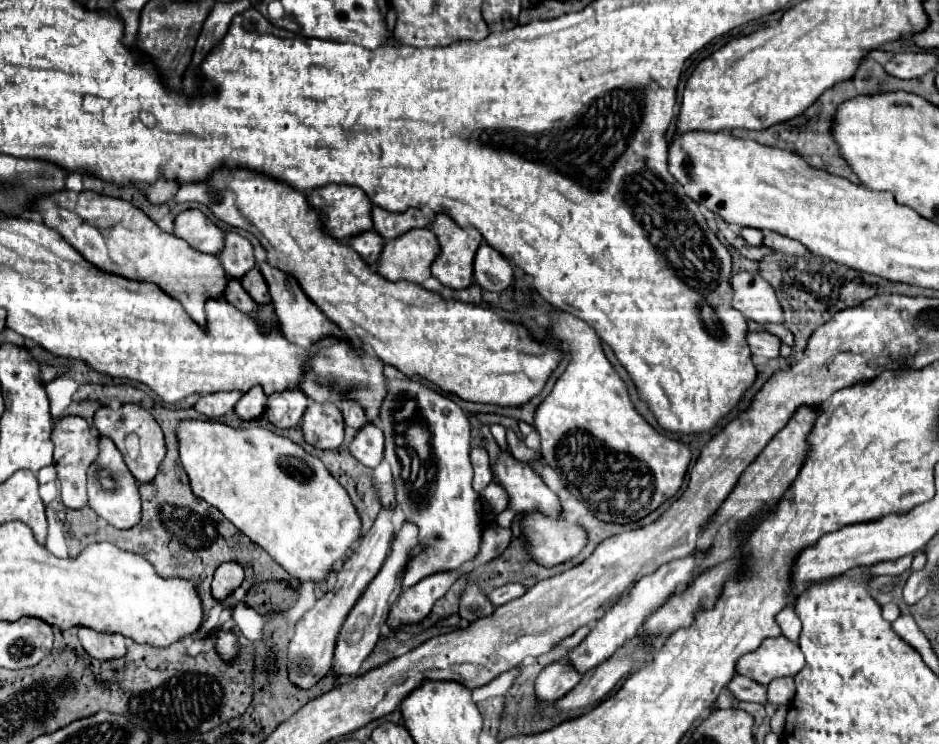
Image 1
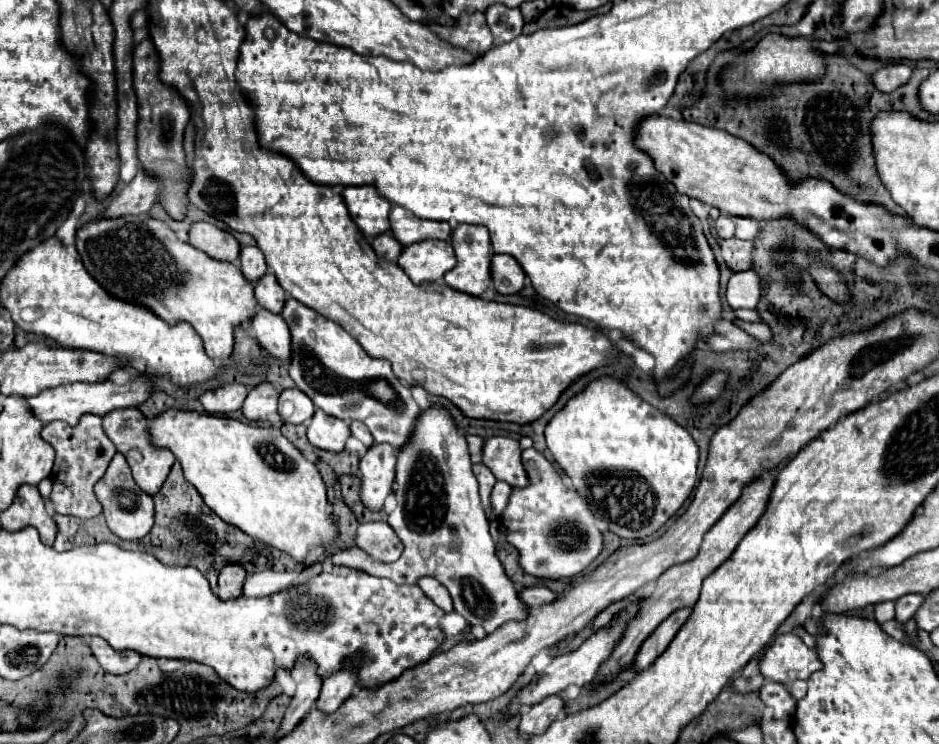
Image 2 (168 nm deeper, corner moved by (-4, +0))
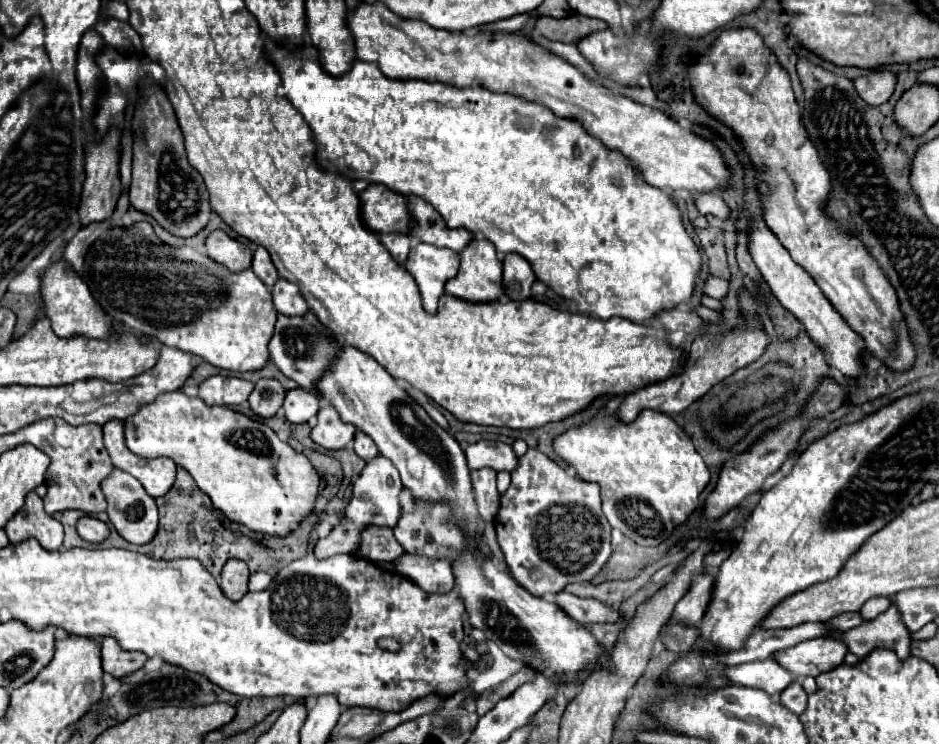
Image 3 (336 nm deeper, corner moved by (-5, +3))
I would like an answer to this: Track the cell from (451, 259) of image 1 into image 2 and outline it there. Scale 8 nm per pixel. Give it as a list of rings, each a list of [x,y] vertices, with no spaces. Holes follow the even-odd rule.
[[[457,225],[451,233],[457,265],[443,277],[451,289],[479,297],[491,285],[489,259],[493,255],[489,231],[479,225]]]

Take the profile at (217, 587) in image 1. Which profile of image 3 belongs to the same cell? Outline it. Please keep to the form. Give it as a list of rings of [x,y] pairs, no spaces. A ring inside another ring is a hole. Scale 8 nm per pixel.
[[[232,558],[224,564],[220,588],[230,600],[240,600],[248,592],[248,578],[250,578],[250,570],[246,562]]]

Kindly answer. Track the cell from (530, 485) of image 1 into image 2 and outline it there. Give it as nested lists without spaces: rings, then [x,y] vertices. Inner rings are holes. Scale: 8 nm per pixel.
[[[491,437],[483,447],[483,463],[491,469],[491,473],[509,483],[511,487],[525,487],[527,473],[521,463],[521,447],[517,439],[511,437]]]

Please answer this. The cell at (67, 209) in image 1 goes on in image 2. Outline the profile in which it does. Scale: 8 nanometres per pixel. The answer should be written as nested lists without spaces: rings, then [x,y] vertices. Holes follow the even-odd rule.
[[[123,215],[119,219],[97,217],[77,229],[75,245],[77,245],[77,251],[87,271],[111,295],[131,301],[131,303],[145,305],[153,313],[157,313],[161,319],[165,319],[167,323],[189,321],[195,327],[195,331],[201,335],[207,355],[213,359],[227,359],[227,355],[231,355],[233,327],[239,323],[247,323],[257,311],[257,301],[253,297],[253,285],[245,281],[237,265],[211,259],[205,251],[199,251],[191,247],[189,243],[177,239],[177,235],[163,221],[157,221],[157,225],[151,225],[149,217],[141,217],[141,221],[139,217],[129,217],[129,215]]]

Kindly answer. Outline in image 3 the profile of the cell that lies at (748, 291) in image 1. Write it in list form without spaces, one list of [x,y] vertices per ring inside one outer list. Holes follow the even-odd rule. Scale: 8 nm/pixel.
[[[710,276],[710,278],[706,280],[706,284],[704,284],[702,290],[704,290],[706,296],[712,296],[712,298],[722,300],[722,298],[726,296],[726,292],[728,292],[728,280],[722,280],[722,278],[714,278],[714,276]]]

